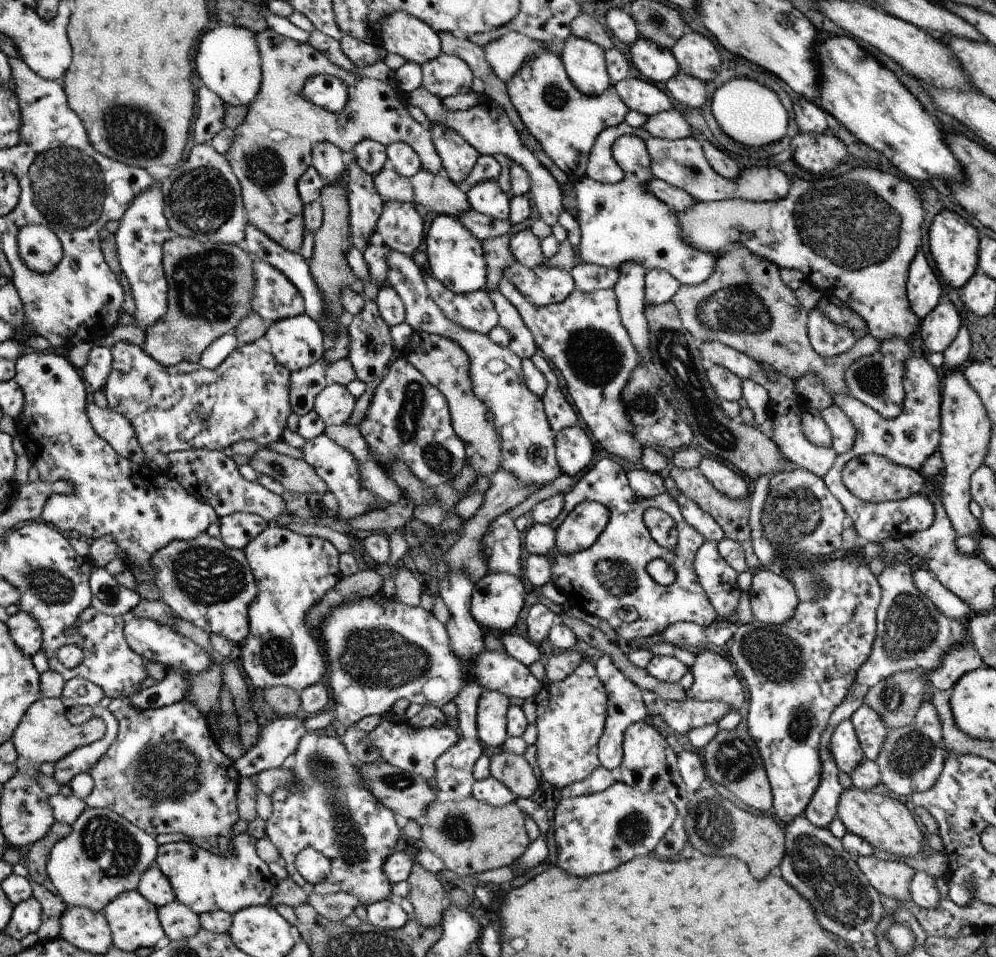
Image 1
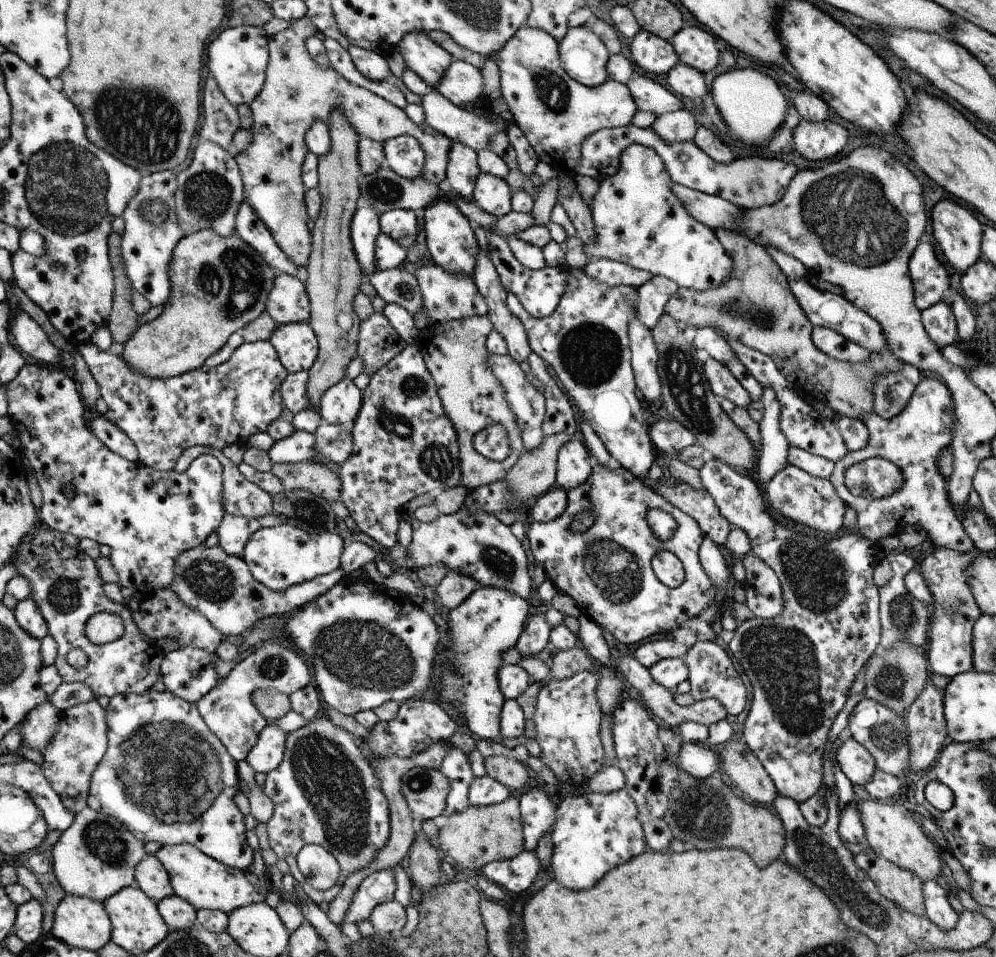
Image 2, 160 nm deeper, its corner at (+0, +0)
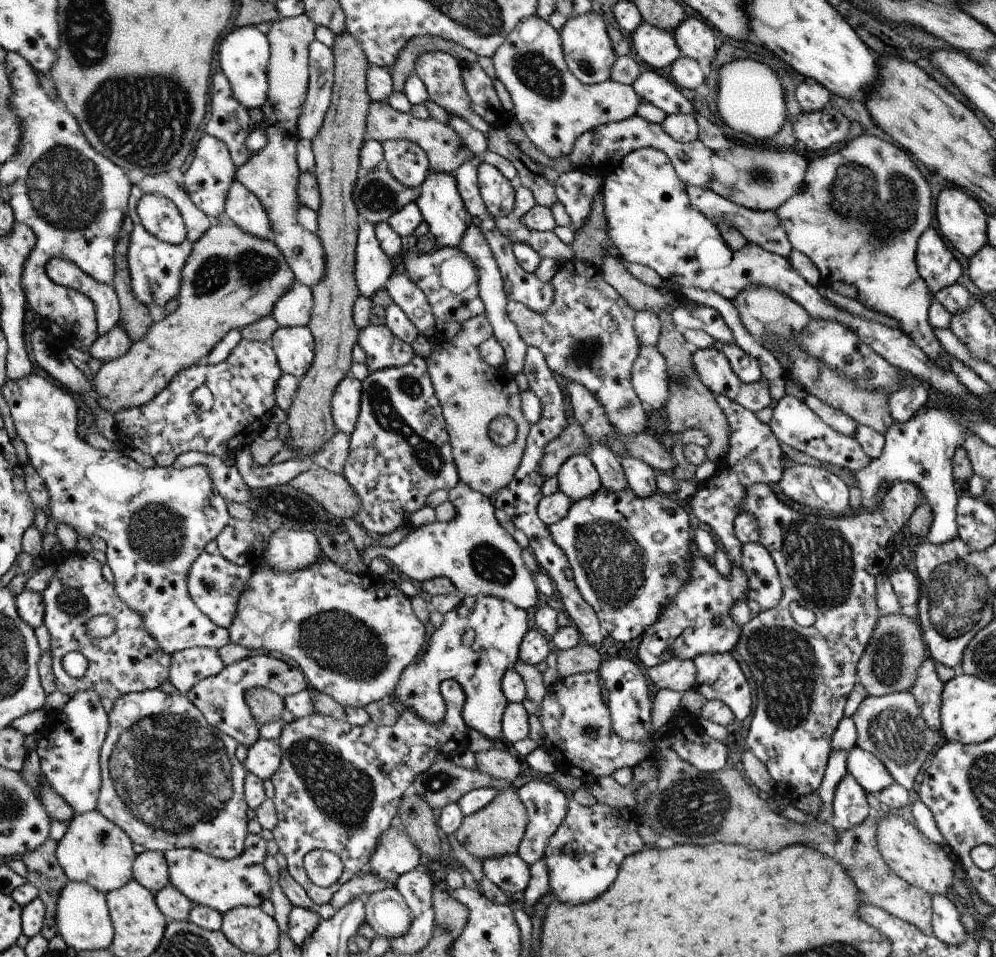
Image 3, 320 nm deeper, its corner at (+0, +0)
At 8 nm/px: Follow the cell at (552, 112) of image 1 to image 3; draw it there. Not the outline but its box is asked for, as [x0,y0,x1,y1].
[491,14,641,158]

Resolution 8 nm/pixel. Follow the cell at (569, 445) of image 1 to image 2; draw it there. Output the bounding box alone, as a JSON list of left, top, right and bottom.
[556,437,592,492]

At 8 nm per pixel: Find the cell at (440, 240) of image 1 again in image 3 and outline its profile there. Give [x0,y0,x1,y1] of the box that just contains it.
[416,172,473,248]

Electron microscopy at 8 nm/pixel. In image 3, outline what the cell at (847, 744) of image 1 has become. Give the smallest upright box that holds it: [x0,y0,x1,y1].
[846,745,895,795]

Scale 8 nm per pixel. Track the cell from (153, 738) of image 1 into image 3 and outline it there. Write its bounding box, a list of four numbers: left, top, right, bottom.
[97,689,248,860]

